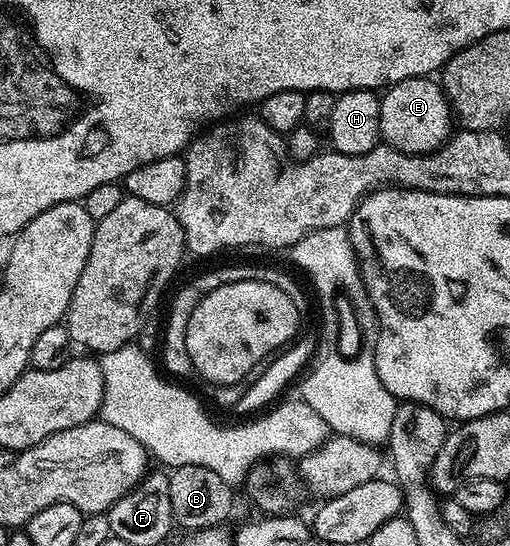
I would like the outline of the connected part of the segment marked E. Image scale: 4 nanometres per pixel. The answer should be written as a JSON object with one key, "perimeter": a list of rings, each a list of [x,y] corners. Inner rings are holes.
{"perimeter":[[[417,76],[401,80],[398,84],[391,84],[385,89],[384,102],[380,106],[380,130],[382,140],[390,147],[400,150],[404,154],[424,154],[434,152],[440,145],[446,143],[452,135],[452,113],[450,104],[442,92],[442,85],[430,76]]]}

